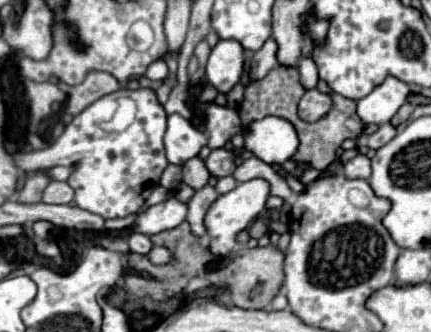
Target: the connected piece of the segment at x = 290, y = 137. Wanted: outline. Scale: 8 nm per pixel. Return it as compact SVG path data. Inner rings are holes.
M264 117L244 129L246 145L260 161L268 165L280 165L288 161L298 149L298 137L294 127L280 117Z

